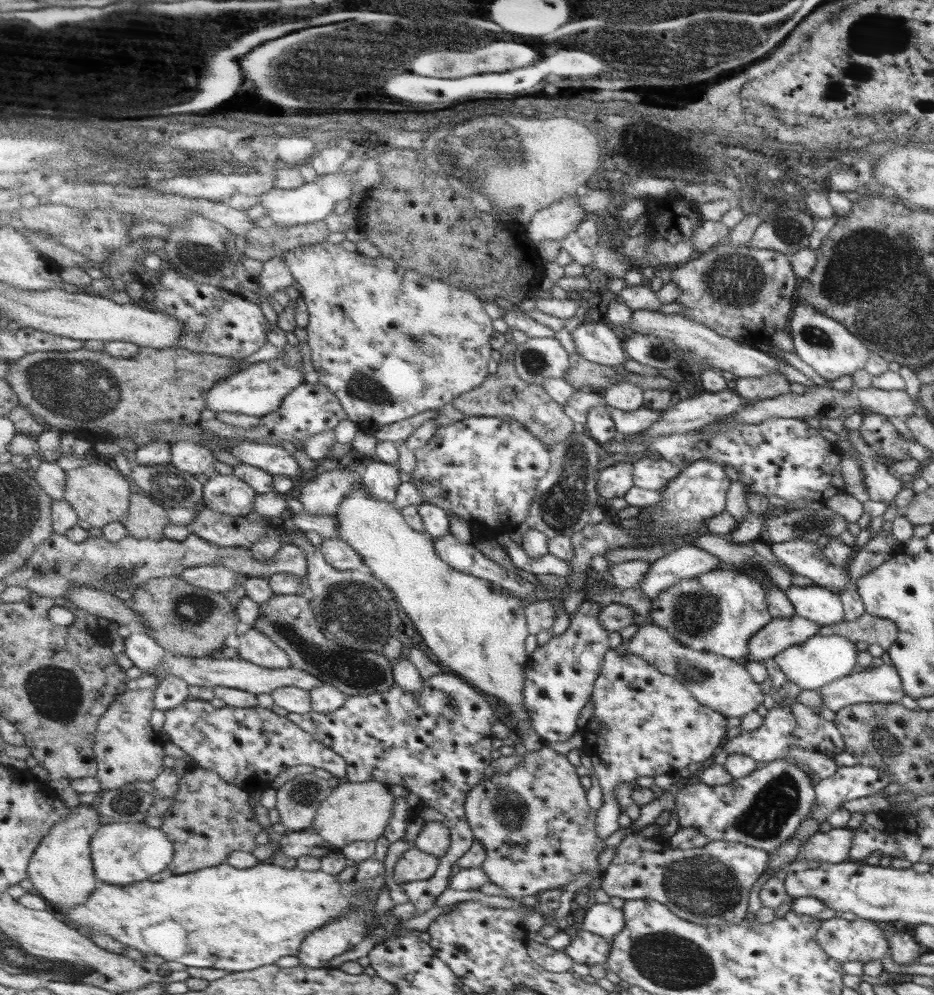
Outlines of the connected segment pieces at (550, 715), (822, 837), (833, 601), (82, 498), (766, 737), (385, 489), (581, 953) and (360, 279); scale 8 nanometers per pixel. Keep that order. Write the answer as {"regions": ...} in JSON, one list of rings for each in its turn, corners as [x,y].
{"regions":[[[[587,600],[572,617],[572,626],[566,634],[554,636],[530,655],[524,694],[531,709],[534,730],[549,744],[571,740],[581,731],[580,716],[595,695],[605,659],[613,648],[611,632],[600,620],[602,610],[600,603]]],[[[847,826],[833,828],[828,832],[816,832],[806,838],[806,844],[802,846],[795,861],[806,859],[833,864],[847,862],[854,832],[855,829],[849,829]]],[[[792,585],[785,590],[796,615],[820,626],[838,624],[845,620],[844,607],[838,594],[820,586]]],[[[104,459],[68,471],[66,500],[78,511],[82,520],[103,529],[113,522],[127,524],[131,514],[131,498],[136,490],[131,478],[124,476]]],[[[797,701],[791,706],[776,706],[763,717],[764,722],[760,728],[750,732],[742,731],[738,736],[729,738],[723,751],[728,755],[744,754],[752,758],[758,765],[764,762],[774,762],[780,758],[790,758],[790,745],[819,752],[833,758],[838,751],[845,749],[840,732],[832,720],[827,720],[821,715],[816,715],[808,706]]],[[[375,459],[368,464],[363,475],[363,481],[366,483],[366,487],[370,489],[370,492],[372,492],[372,495],[376,495],[378,499],[383,501],[395,504],[398,488],[402,484],[400,467]]],[[[582,928],[565,951],[570,954],[576,962],[588,966],[596,966],[596,964],[609,962],[612,947],[613,943],[606,939],[604,935]]],[[[328,241],[290,250],[283,256],[287,258],[291,272],[296,276],[297,282],[303,287],[302,296],[305,299],[310,312],[310,323],[306,328],[308,332],[313,366],[320,374],[320,382],[327,385],[342,401],[347,409],[349,418],[356,422],[357,427],[366,434],[376,434],[382,427],[399,423],[402,420],[411,419],[426,411],[447,407],[459,399],[461,394],[470,392],[486,382],[490,376],[488,364],[492,358],[490,339],[495,335],[496,328],[492,318],[486,312],[484,298],[467,289],[447,284],[442,279],[434,279],[418,271],[407,270],[390,257],[382,254],[377,258],[368,258],[360,252],[348,252],[342,244],[334,245]]]]}

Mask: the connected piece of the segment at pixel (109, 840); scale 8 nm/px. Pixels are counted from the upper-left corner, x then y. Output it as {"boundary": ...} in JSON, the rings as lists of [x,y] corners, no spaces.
{"boundary":[[[145,821],[132,823],[107,823],[92,840],[92,858],[95,860],[96,877],[100,882],[127,887],[150,876],[164,872],[175,861],[176,846],[164,830],[148,826]]]}

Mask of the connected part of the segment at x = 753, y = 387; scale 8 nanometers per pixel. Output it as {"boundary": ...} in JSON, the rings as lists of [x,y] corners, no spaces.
{"boundary":[[[768,374],[760,378],[736,378],[732,383],[735,394],[738,394],[745,403],[762,401],[778,394],[791,393],[791,383],[784,380],[782,374]]]}

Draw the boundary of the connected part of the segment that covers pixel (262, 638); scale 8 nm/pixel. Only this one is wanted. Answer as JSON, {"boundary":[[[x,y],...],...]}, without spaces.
{"boundary":[[[252,628],[239,639],[239,656],[242,659],[270,669],[292,668],[293,662],[288,652],[264,632]]]}

